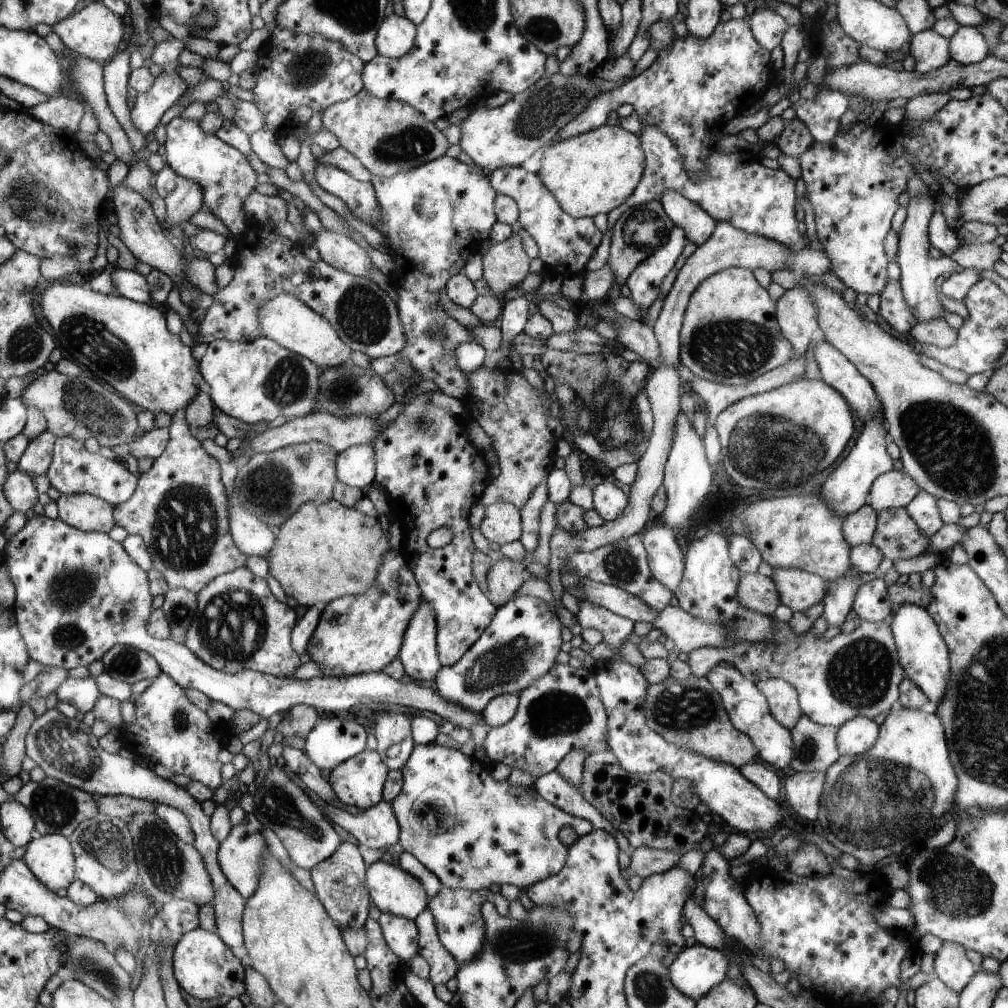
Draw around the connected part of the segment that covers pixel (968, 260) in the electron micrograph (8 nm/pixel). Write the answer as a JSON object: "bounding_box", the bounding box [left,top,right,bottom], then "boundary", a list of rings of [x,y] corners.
{"bounding_box":[948,241,1002,270],"boundary":[[[994,241],[984,244],[966,244],[958,246],[954,254],[948,258],[958,264],[963,269],[978,268],[978,270],[993,270],[994,264],[1000,260],[1002,247],[997,246]]]}

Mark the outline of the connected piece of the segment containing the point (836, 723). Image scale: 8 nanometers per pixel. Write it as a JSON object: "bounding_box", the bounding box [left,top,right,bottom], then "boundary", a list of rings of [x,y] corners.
{"bounding_box":[686,620,905,728],"boundary":[[[861,620],[853,632],[841,632],[826,640],[822,634],[815,634],[814,628],[806,634],[798,634],[790,628],[789,622],[777,621],[770,646],[746,642],[734,648],[702,646],[690,651],[686,662],[692,668],[692,674],[698,677],[706,677],[717,663],[727,663],[756,684],[765,678],[784,679],[797,688],[803,715],[820,725],[839,728],[856,717],[874,720],[882,712],[888,713],[898,700],[896,686],[905,679],[904,669],[896,658],[893,629],[888,622]]]}

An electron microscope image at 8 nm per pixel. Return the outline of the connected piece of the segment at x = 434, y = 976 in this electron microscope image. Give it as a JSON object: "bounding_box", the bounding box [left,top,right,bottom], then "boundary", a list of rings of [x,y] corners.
{"bounding_box":[414,906,459,986],"boundary":[[[428,906],[414,921],[418,928],[418,953],[430,966],[428,979],[434,986],[446,984],[459,971],[458,962],[441,943],[436,921]]]}

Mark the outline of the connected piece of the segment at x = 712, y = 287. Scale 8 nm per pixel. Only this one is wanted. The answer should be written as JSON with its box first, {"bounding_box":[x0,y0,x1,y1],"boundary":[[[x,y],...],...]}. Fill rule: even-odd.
{"bounding_box":[680,267,794,385],"boundary":[[[730,267],[703,280],[691,293],[680,330],[680,362],[698,378],[726,385],[741,385],[757,379],[773,368],[781,367],[794,356],[793,345],[782,336],[781,327],[774,316],[774,300],[762,288],[750,269]]]}

